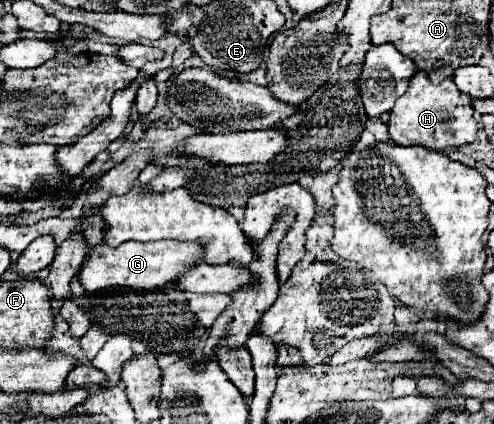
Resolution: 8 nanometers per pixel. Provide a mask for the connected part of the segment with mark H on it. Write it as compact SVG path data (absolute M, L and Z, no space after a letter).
M416 72L410 78L406 94L398 98L398 104L390 110L388 122L390 136L400 146L426 146L434 150L452 150L468 144L476 138L478 122L474 120L474 108L470 96L454 88L454 80L446 78L440 84L432 84L426 72Z

